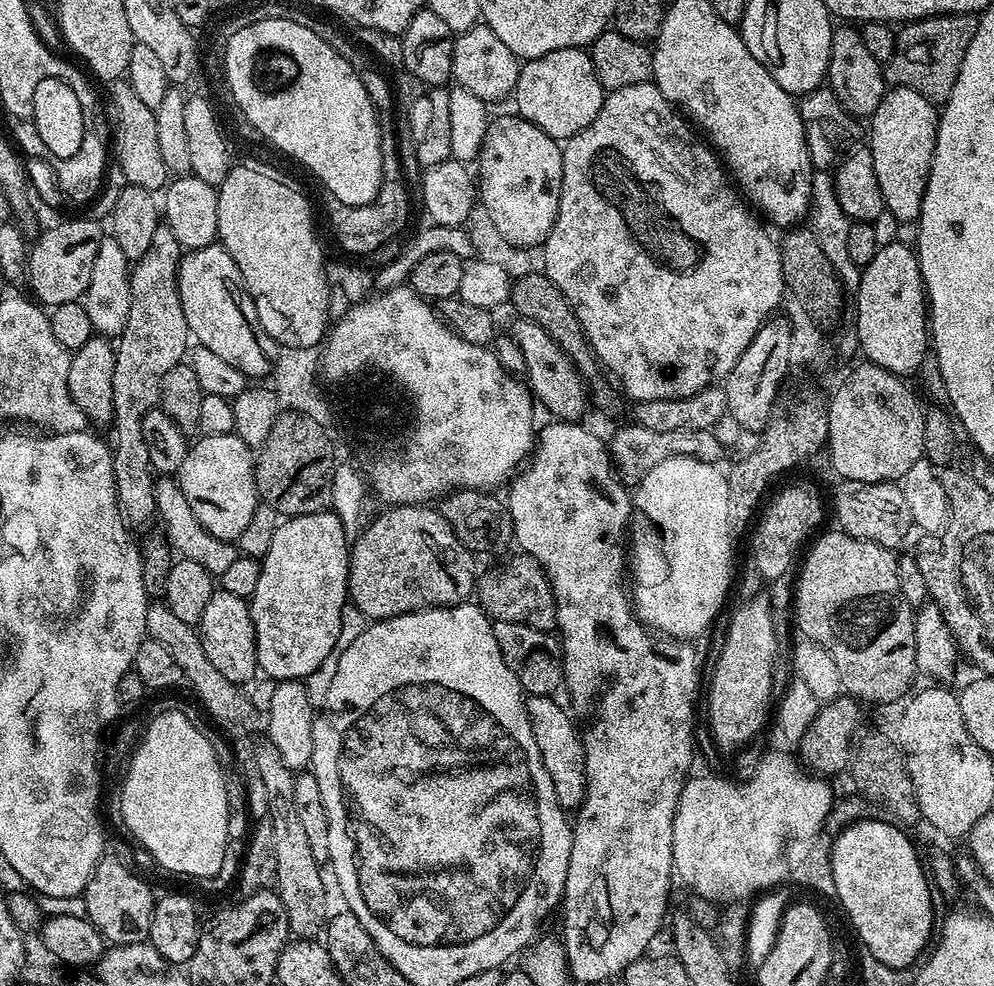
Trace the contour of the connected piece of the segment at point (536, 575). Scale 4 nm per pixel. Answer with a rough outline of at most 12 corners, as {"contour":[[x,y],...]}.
{"contour":[[533,556],[479,577],[493,622],[556,628],[556,599]]}

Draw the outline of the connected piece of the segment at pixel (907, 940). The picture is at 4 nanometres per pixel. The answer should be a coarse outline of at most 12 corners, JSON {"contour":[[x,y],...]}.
{"contour":[[907,831],[835,833],[835,899],[886,966],[934,936],[933,889]]}

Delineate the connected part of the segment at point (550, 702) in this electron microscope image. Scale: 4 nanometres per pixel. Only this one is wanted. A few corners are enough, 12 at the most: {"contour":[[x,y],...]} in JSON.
{"contour":[[528,696],[528,717],[566,810],[586,794],[581,733],[552,696]]}

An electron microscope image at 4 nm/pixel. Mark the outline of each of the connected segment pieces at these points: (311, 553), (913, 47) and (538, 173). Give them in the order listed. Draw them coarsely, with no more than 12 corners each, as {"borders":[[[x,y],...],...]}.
{"borders":[[[281,519],[250,597],[256,663],[303,681],[334,649],[350,536]],[[972,14],[905,23],[889,85],[943,102],[976,33]],[[518,114],[489,119],[478,200],[505,245],[556,221],[561,145]]]}

